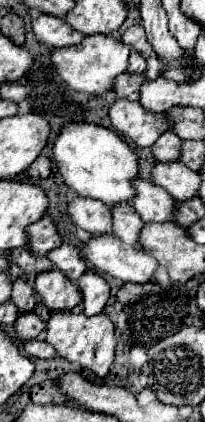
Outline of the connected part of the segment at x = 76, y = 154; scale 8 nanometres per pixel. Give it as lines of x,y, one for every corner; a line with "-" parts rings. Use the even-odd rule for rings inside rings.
93,122
65,124
53,142
53,162
63,182
79,196
89,196
115,206
135,196
131,180
137,176
137,156
113,130

